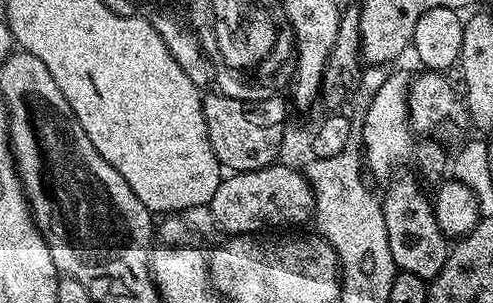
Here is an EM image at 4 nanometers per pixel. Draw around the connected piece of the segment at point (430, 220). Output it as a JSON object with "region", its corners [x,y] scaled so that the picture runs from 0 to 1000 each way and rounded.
{"region":[[[832,578],[793,587],[783,647],[771,667],[779,703],[779,743],[787,756],[787,822],[795,822],[795,861],[807,894],[844,901],[860,924],[884,917],[901,861],[913,845],[915,805],[909,779],[897,766],[884,729],[884,703],[874,647]]]}

